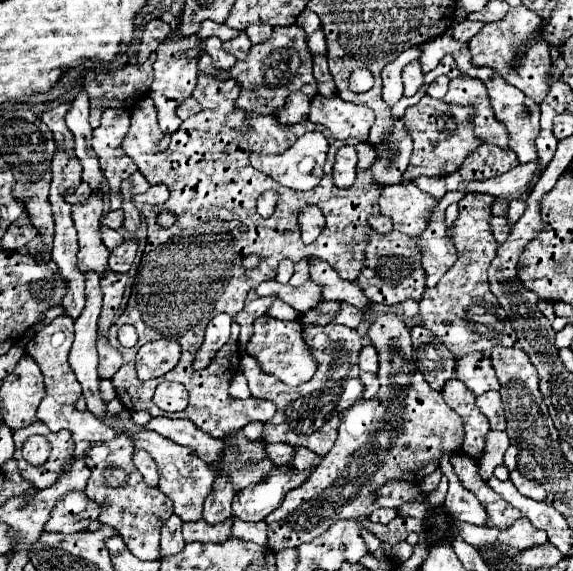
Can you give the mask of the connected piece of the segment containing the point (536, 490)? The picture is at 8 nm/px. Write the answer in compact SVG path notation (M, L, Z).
M517 469L511 473L511 481L513 481L513 485L517 487L517 491L519 491L521 495L531 497L531 499L535 499L535 501L545 501L545 489L543 489L543 485L539 485L539 483L533 481L533 479L527 479L527 477L521 475Z

